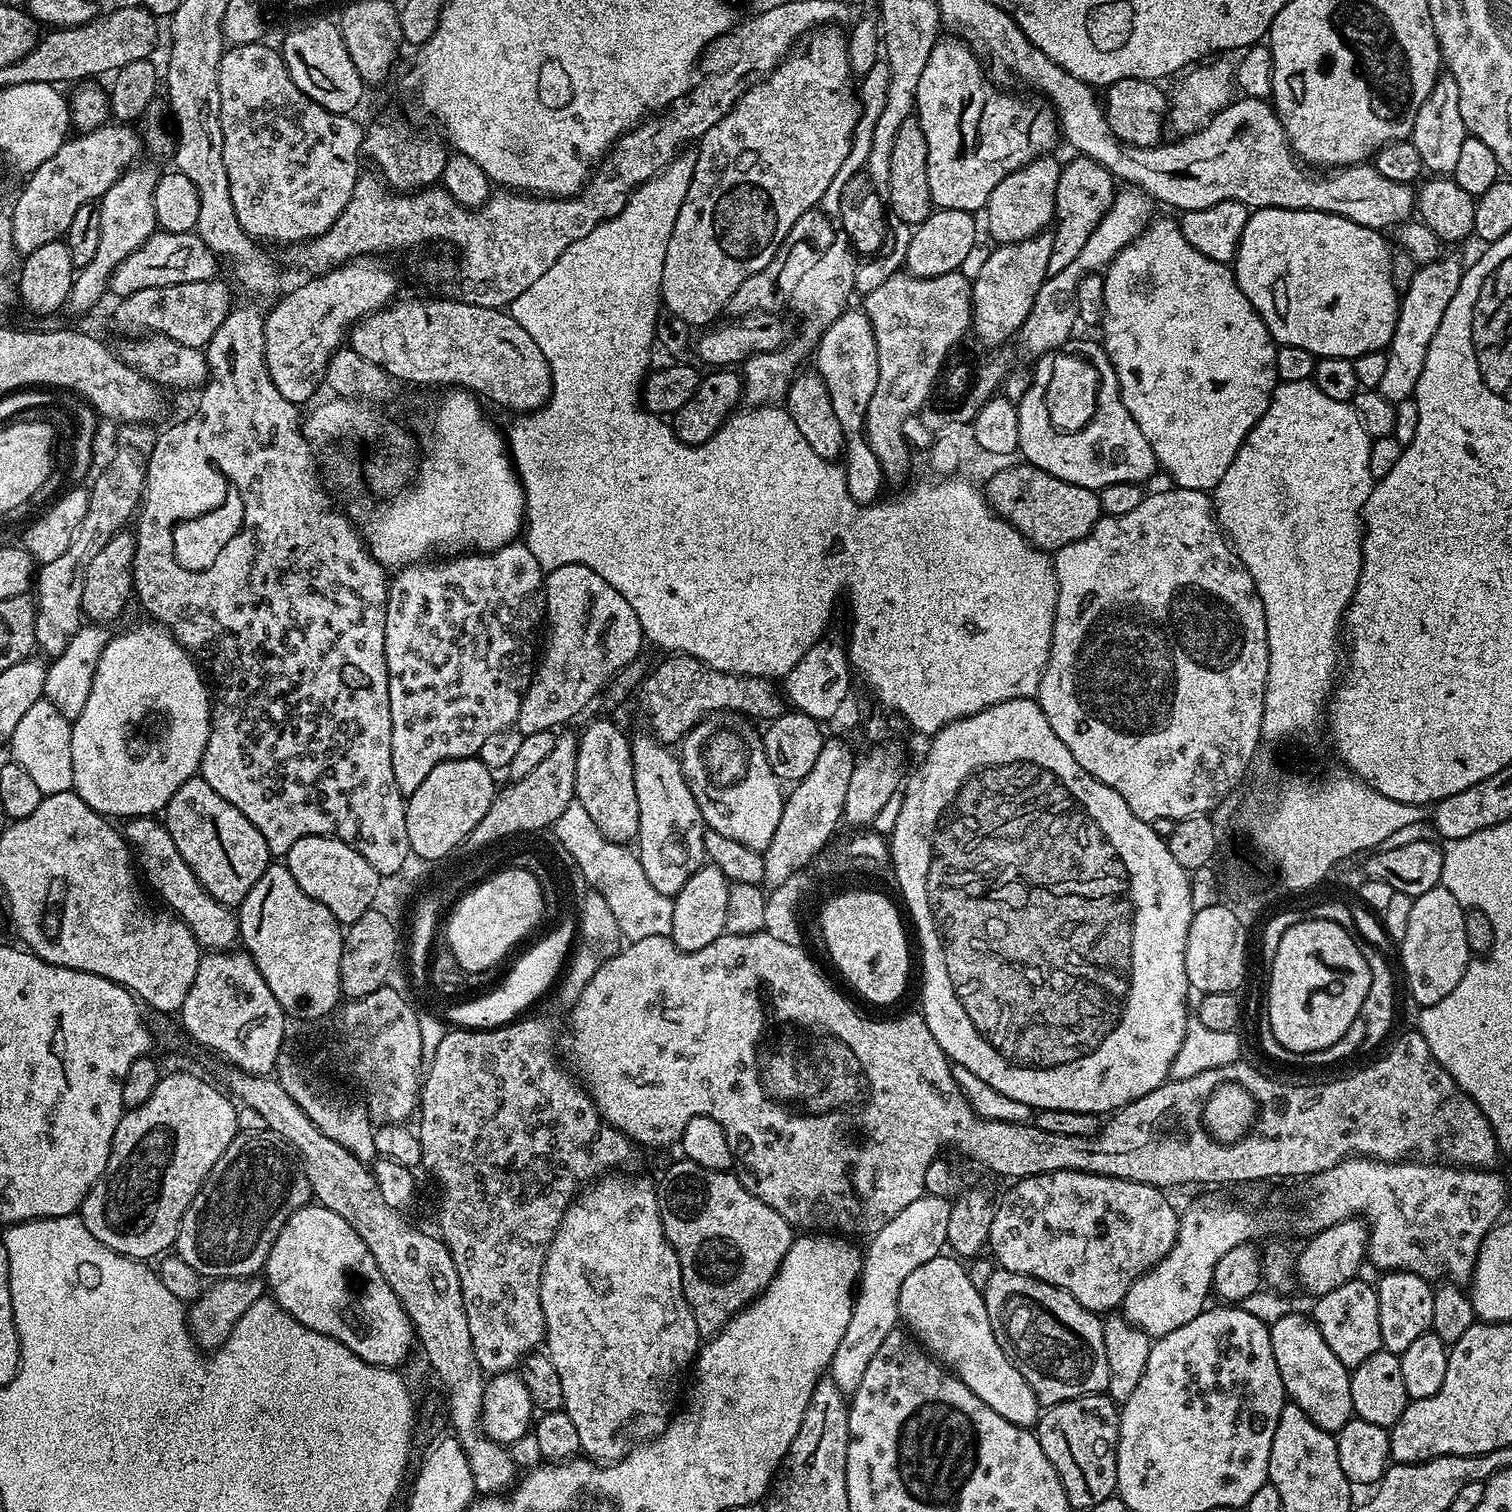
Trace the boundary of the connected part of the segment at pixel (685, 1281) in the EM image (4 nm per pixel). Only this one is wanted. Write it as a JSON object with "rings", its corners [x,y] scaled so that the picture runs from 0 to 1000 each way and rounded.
{"rings":[[[450,766],[448,770],[444,770],[439,775],[439,778],[435,780],[434,783],[434,792],[435,792],[435,800],[438,806],[438,813],[440,816],[440,819],[443,821],[443,824],[446,827],[446,829],[448,829],[448,835],[451,840],[451,853],[454,861],[456,864],[456,866],[459,869],[459,874],[462,877],[464,884],[470,885],[487,870],[492,864],[503,854],[505,851],[512,845],[512,843],[516,839],[517,832],[520,832],[520,827],[522,827],[525,819],[525,813],[523,810],[520,808],[520,806],[517,806],[517,803],[515,803],[515,800],[512,800],[509,798],[507,798],[507,795],[504,795],[499,790],[492,783],[491,780],[489,777],[486,778],[486,774],[476,775],[475,774],[467,774],[464,771],[462,771],[459,769]]]}

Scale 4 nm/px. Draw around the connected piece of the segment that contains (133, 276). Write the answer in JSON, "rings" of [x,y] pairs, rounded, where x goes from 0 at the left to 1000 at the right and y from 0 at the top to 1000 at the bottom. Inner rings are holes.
{"rings":[[[101,153],[89,168],[86,168],[74,180],[73,186],[73,195],[81,197],[91,192],[99,192],[99,189],[115,189],[120,187],[134,187],[144,182],[144,170],[134,160],[134,157],[126,153]]]}

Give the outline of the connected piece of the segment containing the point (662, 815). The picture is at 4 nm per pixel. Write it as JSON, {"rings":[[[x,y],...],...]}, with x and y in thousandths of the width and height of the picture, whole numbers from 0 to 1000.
{"rings":[[[433,486],[417,487],[419,504],[419,522],[422,522],[422,565],[425,575],[434,589],[442,593],[456,583],[456,581],[467,571],[466,551],[467,546],[456,520],[452,517],[452,510],[448,498],[437,491]]]}

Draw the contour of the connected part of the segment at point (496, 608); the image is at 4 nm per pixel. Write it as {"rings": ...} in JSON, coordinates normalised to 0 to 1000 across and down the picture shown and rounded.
{"rings":[[[339,358],[325,364],[315,364],[312,366],[302,366],[298,369],[291,369],[289,373],[276,372],[269,373],[259,382],[257,387],[257,400],[255,401],[255,446],[258,456],[258,505],[261,506],[261,517],[268,528],[274,525],[279,520],[282,512],[296,503],[302,503],[315,500],[317,495],[325,487],[330,485],[333,481],[338,482],[343,475],[347,459],[352,451],[353,440],[356,437],[356,423],[354,415],[358,415],[360,409],[360,376],[353,366],[351,366],[349,359]]]}

